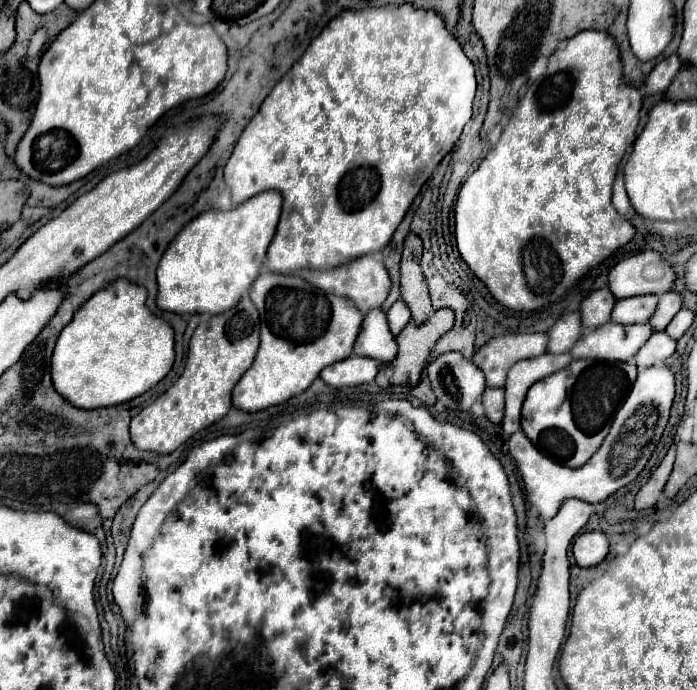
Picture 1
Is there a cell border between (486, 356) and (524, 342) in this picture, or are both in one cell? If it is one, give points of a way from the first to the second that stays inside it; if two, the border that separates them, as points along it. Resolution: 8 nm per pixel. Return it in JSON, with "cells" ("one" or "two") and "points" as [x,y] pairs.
{"cells":"one","points":[[506,353]]}

